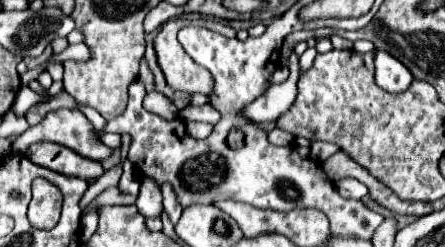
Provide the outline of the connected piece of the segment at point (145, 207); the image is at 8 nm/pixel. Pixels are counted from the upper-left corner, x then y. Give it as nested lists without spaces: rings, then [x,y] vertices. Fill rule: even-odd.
[[[142,180],[140,184],[140,194],[136,200],[136,208],[146,216],[146,218],[160,218],[162,216],[162,194],[160,188],[152,180]]]

